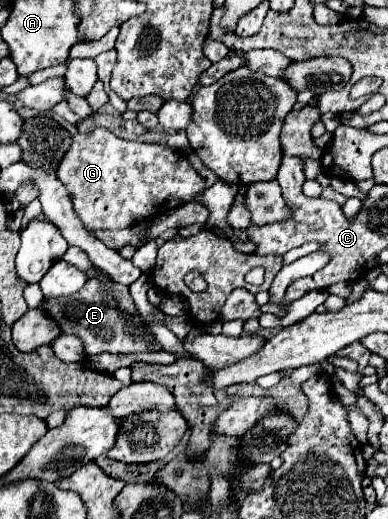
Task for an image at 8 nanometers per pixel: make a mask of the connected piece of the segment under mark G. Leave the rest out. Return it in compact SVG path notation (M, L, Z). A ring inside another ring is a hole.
M94 128L92 132L78 132L72 136L72 146L62 156L58 164L58 178L66 186L74 212L78 212L78 218L84 222L90 230L122 230L130 228L140 220L152 218L160 212L178 208L186 202L192 202L198 192L204 190L204 180L196 174L196 170L188 164L186 156L170 150L162 144L140 144L140 142L128 142L118 136L110 136L106 128Z

